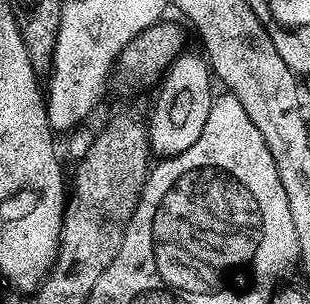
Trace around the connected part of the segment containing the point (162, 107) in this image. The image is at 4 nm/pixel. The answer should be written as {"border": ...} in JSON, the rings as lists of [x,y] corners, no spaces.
{"border":[[[183,52],[171,62],[165,74],[161,75],[162,87],[154,98],[154,107],[148,110],[148,129],[150,131],[150,149],[155,155],[169,156],[184,152],[198,139],[208,118],[212,93],[212,71],[210,63],[201,53]]]}

